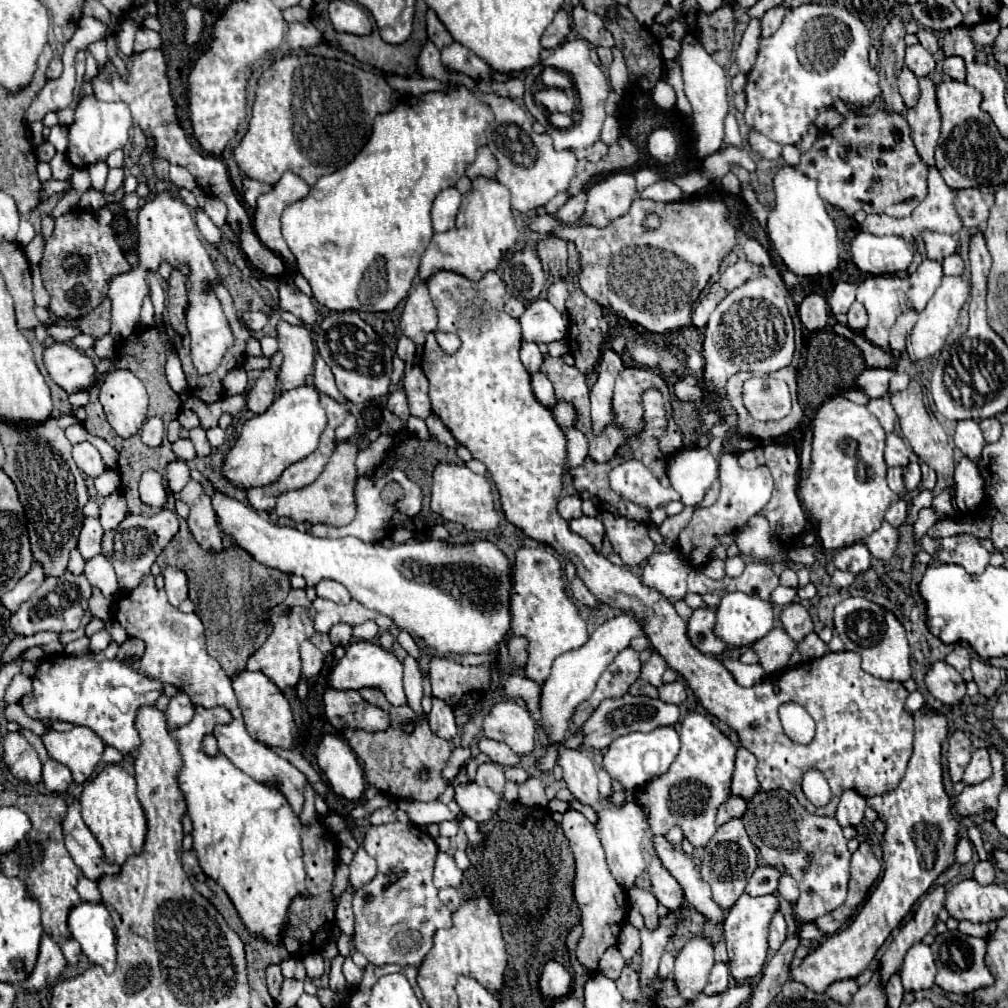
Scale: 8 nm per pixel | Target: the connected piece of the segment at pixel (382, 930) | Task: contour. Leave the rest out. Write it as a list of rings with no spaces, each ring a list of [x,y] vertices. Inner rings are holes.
[[[390,822],[380,826],[370,826],[364,836],[362,848],[378,862],[378,874],[372,882],[364,884],[354,892],[354,936],[352,942],[358,952],[362,952],[370,964],[384,966],[384,964],[398,964],[398,966],[418,966],[432,948],[432,936],[440,928],[452,926],[452,912],[440,902],[438,888],[432,882],[434,860],[438,854],[436,842],[420,830],[416,824],[402,824]]]

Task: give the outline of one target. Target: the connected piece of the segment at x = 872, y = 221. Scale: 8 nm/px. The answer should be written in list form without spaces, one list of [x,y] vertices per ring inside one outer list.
[[[936,168],[930,170],[928,174],[928,194],[926,198],[916,206],[916,210],[908,216],[896,218],[896,216],[888,216],[888,214],[868,214],[866,220],[862,222],[862,230],[876,234],[876,236],[884,236],[884,234],[898,234],[902,238],[918,238],[922,232],[944,232],[944,234],[956,234],[962,228],[962,222],[954,210],[954,192],[950,188],[942,188],[942,176]]]

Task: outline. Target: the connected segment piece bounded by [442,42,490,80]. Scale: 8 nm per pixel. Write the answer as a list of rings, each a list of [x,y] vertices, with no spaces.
[[[458,42],[442,48],[442,64],[450,66],[456,72],[462,72],[474,80],[490,76],[488,64],[482,58],[478,58],[472,50],[468,50],[466,46],[462,46]]]

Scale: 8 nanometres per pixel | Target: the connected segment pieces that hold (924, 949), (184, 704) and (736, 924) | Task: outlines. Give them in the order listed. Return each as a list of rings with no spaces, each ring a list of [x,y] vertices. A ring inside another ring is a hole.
[[[916,942],[906,952],[902,968],[900,968],[904,990],[918,992],[918,990],[932,988],[934,976],[936,976],[936,966],[934,966],[934,956],[930,946],[926,946],[924,942]]]
[[[178,692],[172,700],[170,706],[166,710],[166,724],[168,730],[178,728],[180,724],[186,724],[188,720],[192,720],[192,712],[194,712],[194,704],[190,702],[190,698],[184,692]]]
[[[742,894],[738,898],[738,902],[732,906],[732,910],[726,914],[724,920],[724,942],[728,946],[728,966],[732,976],[738,982],[750,980],[756,974],[762,972],[762,966],[766,962],[766,952],[768,952],[768,926],[770,920],[774,916],[774,912],[778,910],[780,902],[774,894],[768,896],[748,896]]]

